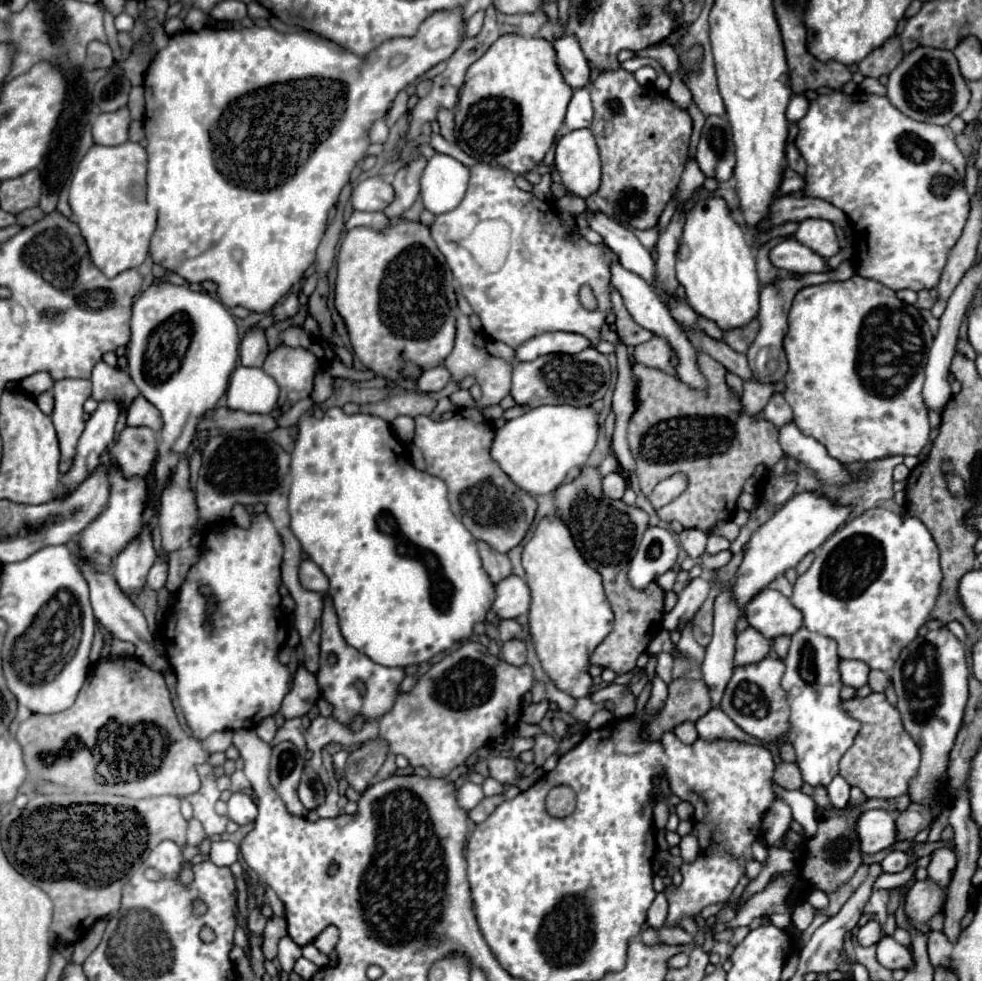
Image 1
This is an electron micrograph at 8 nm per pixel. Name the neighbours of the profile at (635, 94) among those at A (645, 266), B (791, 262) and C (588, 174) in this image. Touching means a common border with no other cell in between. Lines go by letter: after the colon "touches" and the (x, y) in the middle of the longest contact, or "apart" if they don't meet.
A: touches (612, 218)
B: apart
C: touches (600, 162)

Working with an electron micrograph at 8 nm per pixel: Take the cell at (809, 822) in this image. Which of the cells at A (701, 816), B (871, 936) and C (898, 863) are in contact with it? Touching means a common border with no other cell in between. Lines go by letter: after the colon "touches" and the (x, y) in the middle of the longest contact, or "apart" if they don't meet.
A: touches (773, 790)
B: apart
C: apart

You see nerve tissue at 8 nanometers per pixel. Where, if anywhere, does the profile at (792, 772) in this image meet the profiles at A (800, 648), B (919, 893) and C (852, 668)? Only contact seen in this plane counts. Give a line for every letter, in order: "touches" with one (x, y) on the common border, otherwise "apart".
A: touches (800, 772)
B: apart
C: apart

